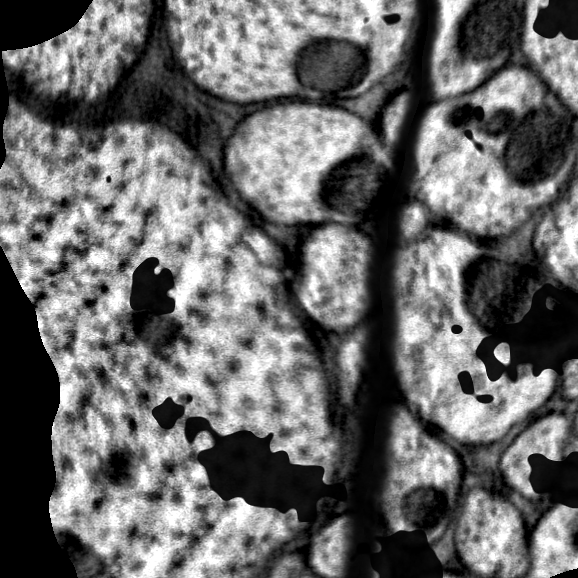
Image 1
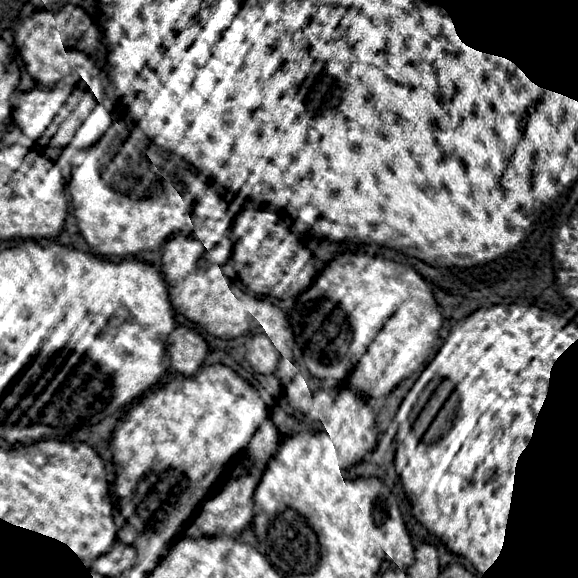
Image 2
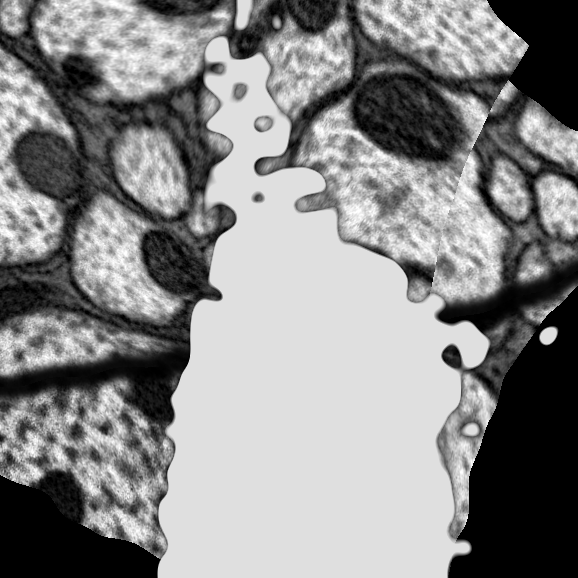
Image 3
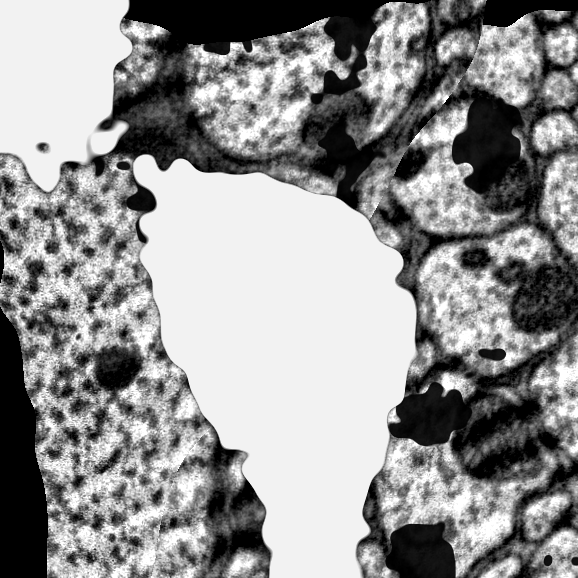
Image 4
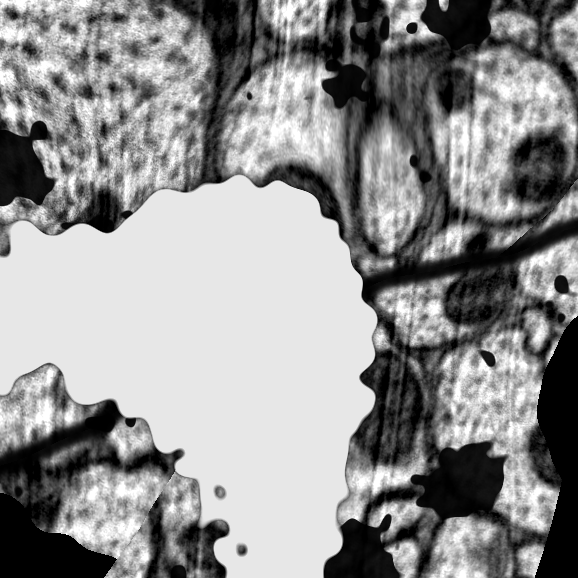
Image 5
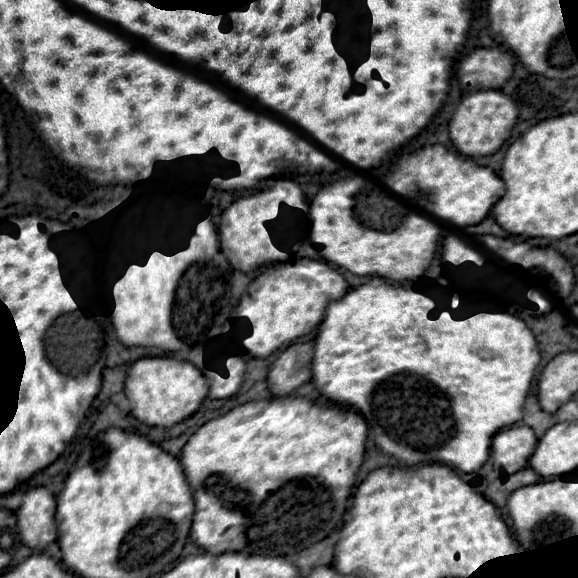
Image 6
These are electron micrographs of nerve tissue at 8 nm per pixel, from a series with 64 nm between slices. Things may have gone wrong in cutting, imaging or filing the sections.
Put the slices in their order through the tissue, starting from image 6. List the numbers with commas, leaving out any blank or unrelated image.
6, 3, 5, 4, 1, 2

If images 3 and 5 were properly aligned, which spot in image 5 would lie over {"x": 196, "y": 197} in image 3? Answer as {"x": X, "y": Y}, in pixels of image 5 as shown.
{"x": 391, "y": 258}

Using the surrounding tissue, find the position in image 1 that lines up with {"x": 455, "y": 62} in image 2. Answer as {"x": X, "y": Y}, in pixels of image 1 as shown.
{"x": 45, "y": 260}

